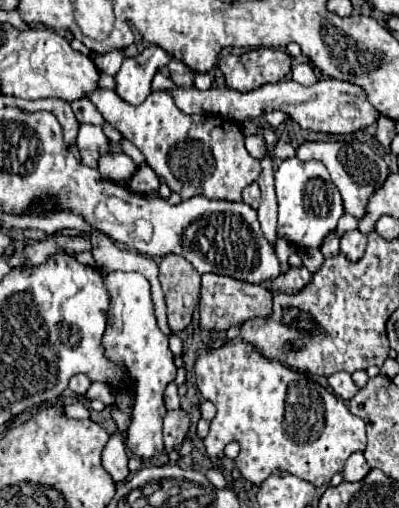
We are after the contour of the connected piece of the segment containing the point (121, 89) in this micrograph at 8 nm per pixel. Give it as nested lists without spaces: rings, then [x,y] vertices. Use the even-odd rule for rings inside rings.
[[[148,46],[136,58],[124,58],[122,68],[114,76],[116,94],[128,104],[142,104],[150,90],[152,78],[158,68],[170,62],[170,54],[158,46]]]

